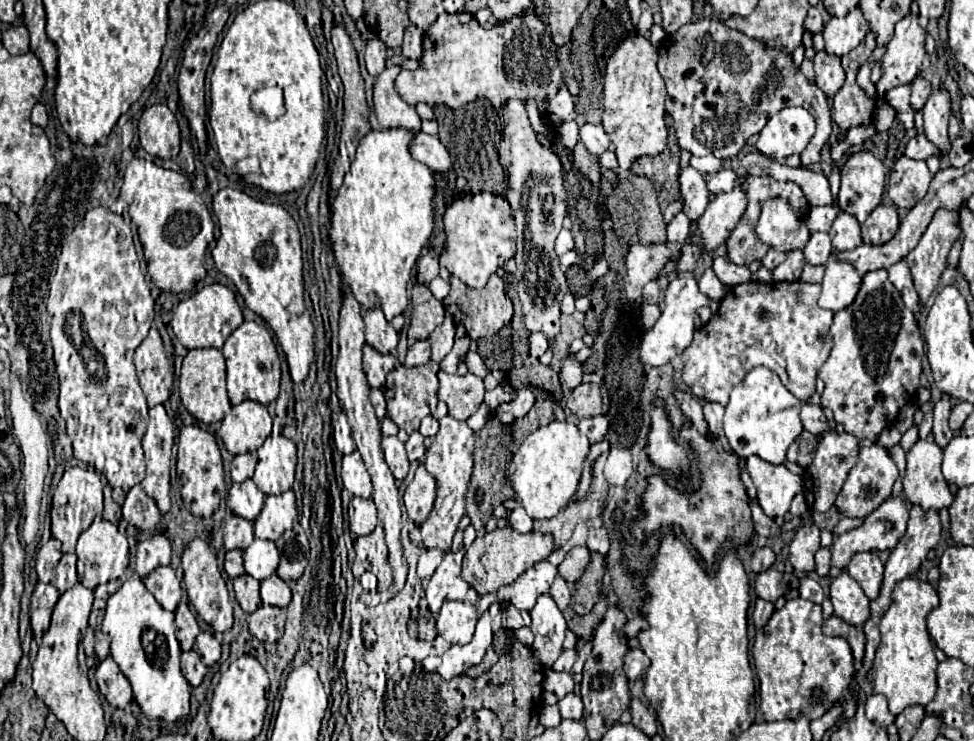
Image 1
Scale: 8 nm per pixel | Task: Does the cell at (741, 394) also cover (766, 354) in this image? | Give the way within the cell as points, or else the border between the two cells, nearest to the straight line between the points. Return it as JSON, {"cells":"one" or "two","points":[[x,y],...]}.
{"cells":"two","points":[[725,408],[728,405],[732,389],[738,383],[741,383],[752,369],[761,366],[767,367],[770,371],[776,373],[782,385],[803,402]]}

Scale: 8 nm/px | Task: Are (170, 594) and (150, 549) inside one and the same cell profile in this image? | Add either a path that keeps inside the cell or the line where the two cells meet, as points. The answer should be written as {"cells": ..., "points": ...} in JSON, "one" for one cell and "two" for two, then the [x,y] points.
{"cells":"two","points":[[141,577],[148,575],[148,573],[152,572],[154,569],[156,569],[156,567],[166,566],[170,564]]}

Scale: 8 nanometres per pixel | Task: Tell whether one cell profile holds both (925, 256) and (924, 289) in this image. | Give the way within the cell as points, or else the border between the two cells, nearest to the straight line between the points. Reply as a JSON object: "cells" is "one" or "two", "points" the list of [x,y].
{"cells":"one","points":[[927,286]]}

